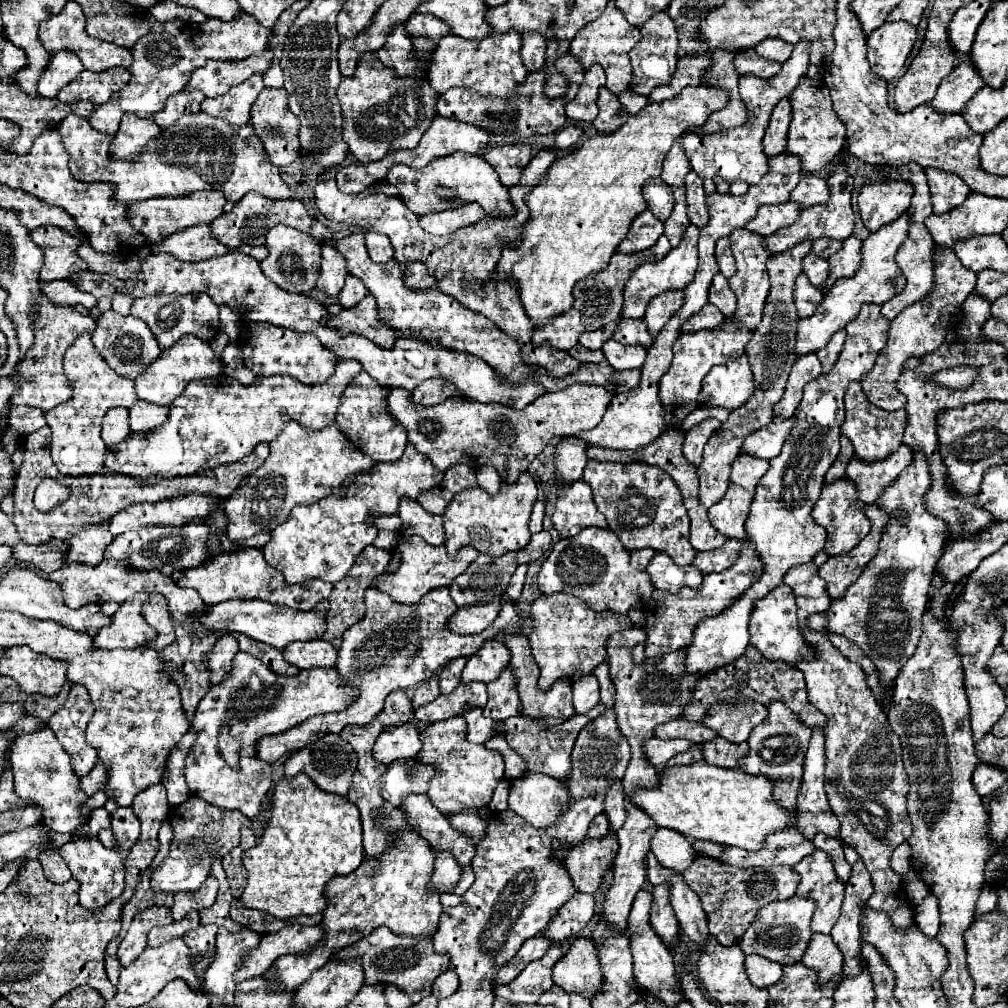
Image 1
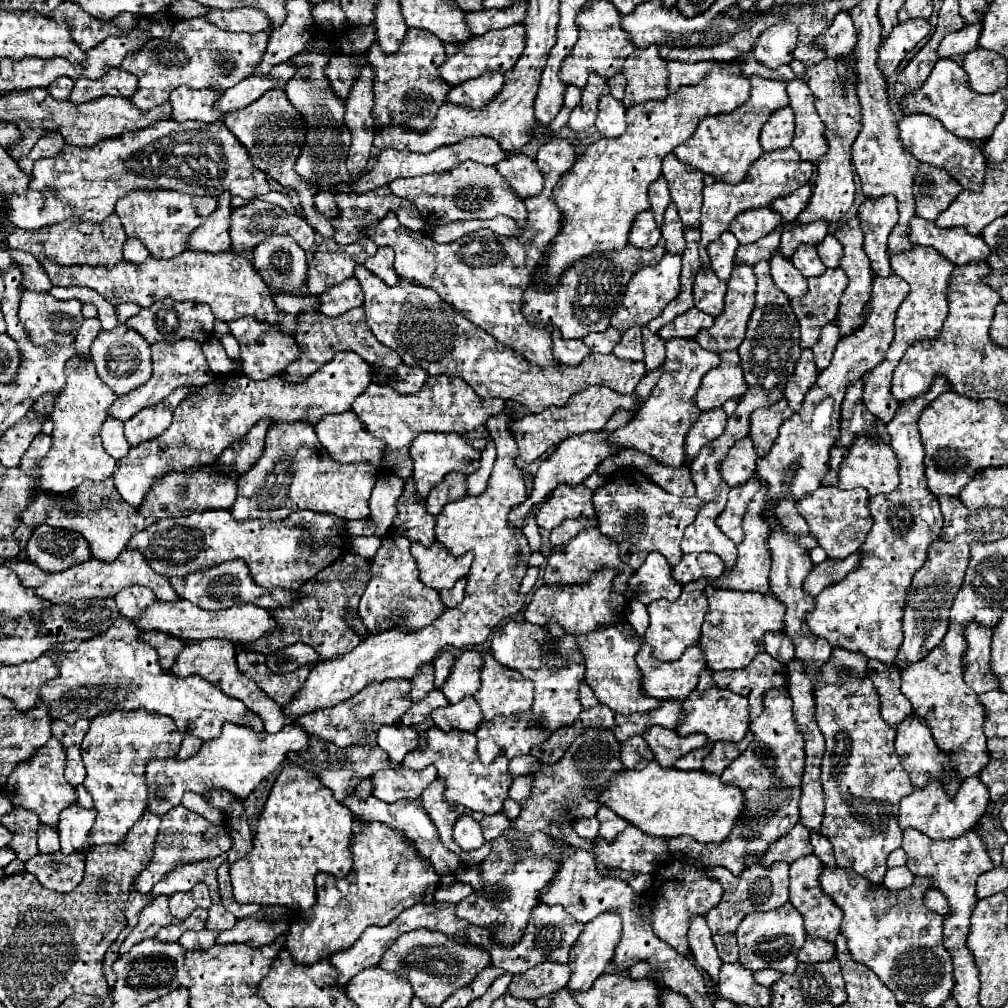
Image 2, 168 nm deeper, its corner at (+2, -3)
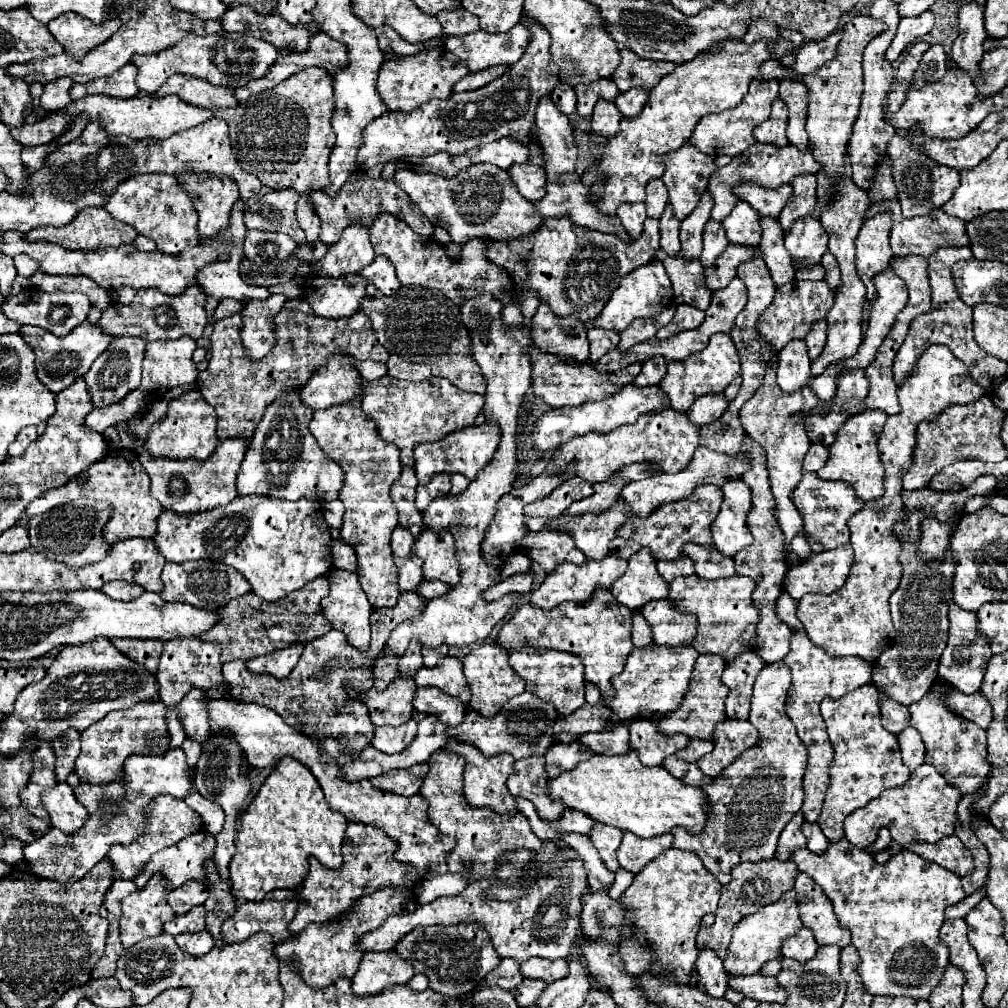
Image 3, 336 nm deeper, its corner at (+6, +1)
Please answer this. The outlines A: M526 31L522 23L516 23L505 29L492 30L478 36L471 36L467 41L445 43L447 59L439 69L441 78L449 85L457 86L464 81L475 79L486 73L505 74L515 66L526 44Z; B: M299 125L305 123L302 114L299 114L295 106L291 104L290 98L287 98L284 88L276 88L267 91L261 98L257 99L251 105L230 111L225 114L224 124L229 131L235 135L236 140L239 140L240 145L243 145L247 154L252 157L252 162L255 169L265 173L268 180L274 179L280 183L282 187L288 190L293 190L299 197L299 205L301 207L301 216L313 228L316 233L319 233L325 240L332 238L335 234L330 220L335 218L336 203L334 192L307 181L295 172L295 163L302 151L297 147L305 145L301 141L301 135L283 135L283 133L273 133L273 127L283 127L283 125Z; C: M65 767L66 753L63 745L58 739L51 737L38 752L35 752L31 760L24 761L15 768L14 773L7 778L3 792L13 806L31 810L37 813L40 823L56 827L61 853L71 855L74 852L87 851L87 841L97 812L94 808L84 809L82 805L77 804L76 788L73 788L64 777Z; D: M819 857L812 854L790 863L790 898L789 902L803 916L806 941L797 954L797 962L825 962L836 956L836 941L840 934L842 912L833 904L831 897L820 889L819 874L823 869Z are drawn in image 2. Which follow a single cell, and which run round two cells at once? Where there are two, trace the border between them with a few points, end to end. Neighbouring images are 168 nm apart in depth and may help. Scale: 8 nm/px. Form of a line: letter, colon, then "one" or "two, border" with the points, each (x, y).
A: one
B: two, border (324, 188), (314, 198), (314, 205), (329, 220)
C: two, border (75, 802), (69, 804), (59, 814), (56, 826)
D: two, border (806, 936), (815, 936), (835, 944)

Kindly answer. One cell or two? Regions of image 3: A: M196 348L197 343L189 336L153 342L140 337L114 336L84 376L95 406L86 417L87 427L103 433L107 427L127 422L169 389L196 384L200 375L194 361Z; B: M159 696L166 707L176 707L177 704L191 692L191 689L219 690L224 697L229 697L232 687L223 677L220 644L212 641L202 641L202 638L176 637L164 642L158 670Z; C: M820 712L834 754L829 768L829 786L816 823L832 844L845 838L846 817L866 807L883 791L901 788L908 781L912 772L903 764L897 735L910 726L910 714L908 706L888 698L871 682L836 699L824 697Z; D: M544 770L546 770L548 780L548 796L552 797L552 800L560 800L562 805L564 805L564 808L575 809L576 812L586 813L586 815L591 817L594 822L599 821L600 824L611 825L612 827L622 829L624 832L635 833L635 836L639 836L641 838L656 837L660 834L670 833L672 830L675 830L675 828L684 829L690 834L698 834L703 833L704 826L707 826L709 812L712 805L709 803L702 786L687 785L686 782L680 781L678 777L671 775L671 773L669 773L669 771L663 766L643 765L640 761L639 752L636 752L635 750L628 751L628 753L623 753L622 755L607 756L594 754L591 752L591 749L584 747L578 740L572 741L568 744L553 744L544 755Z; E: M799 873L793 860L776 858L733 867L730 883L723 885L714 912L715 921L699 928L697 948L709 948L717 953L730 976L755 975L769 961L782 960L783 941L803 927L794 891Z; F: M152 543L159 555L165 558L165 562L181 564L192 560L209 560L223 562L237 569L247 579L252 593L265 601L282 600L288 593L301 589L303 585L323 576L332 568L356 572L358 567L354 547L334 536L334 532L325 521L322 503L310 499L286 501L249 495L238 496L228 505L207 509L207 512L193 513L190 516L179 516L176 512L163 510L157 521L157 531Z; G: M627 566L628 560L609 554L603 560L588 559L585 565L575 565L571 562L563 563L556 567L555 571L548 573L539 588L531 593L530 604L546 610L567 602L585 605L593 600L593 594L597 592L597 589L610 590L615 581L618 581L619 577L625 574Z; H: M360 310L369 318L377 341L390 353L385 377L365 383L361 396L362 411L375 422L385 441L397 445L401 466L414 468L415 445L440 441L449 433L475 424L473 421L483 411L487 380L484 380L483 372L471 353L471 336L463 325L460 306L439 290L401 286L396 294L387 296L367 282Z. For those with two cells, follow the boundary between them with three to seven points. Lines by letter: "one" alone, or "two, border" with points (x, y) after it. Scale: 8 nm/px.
A: two, border (146, 342), (138, 386), (114, 403), (105, 407), (95, 407)
B: one
C: two, border (881, 693), (878, 696), (881, 724), (896, 736)
D: two, border (594, 755), (587, 760), (581, 760), (572, 768), (548, 780)
E: two, border (793, 888), (788, 889), (773, 902), (747, 914), (733, 927), (724, 960)
F: two, border (334, 536), (330, 542), (331, 559), (334, 567)
G: one
H: two, border (387, 374), (416, 381), (444, 376), (456, 387), (483, 396)

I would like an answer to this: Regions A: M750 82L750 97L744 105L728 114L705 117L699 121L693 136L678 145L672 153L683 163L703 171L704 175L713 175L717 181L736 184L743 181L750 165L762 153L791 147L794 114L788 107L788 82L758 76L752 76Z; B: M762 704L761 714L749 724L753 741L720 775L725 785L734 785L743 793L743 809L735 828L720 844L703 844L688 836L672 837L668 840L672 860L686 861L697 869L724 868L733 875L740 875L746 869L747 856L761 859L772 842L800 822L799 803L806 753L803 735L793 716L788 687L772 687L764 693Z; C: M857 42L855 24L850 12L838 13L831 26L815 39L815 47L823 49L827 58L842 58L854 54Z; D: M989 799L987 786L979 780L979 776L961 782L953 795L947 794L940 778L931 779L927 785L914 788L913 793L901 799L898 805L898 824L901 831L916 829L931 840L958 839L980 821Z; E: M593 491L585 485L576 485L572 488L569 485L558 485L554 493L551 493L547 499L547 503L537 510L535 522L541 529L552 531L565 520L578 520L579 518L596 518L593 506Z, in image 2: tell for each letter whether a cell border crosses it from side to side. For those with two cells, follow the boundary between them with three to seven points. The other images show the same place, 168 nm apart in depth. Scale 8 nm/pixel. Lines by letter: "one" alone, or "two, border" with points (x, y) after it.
A: two, border (787, 106), (780, 107), (762, 125), (759, 141), (764, 151)
B: one
C: one
D: one
E: one

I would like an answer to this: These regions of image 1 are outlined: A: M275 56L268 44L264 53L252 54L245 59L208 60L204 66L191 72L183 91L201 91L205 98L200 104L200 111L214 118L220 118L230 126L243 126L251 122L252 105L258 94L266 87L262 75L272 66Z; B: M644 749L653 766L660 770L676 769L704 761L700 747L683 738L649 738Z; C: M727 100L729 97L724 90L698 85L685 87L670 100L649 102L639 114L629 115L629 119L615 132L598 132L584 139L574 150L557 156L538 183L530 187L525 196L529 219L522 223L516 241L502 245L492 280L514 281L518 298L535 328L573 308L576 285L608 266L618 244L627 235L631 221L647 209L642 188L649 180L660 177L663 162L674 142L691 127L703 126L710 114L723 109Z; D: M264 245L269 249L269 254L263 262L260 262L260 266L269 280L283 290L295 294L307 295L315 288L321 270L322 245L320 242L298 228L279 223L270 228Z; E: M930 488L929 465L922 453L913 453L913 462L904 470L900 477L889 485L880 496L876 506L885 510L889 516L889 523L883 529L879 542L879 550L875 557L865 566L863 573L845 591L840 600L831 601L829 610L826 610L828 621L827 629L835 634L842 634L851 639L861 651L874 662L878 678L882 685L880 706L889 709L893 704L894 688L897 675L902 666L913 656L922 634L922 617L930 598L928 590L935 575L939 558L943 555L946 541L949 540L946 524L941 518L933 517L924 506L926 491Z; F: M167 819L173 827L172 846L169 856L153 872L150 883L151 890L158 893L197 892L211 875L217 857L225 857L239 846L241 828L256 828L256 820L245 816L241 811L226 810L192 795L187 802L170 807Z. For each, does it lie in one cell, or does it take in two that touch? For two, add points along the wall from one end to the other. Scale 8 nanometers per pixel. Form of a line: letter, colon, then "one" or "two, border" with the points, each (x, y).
A: two, border (261, 75), (256, 73), (232, 85), (224, 93), (214, 97), (205, 97)
B: two, border (694, 746), (673, 755), (664, 764), (663, 769)
C: one
D: one
E: one
F: one

